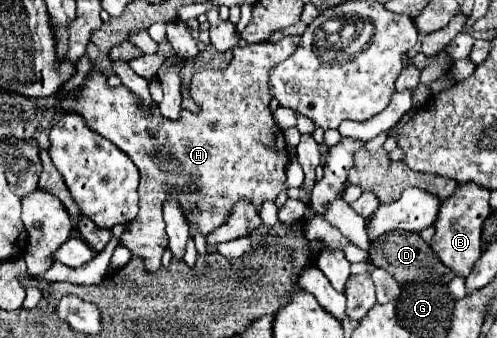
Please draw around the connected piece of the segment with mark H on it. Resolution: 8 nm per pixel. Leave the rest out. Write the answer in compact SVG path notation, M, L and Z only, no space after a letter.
M291 35L283 37L277 43L247 45L245 49L235 47L233 59L227 69L217 71L206 69L193 75L191 97L195 99L195 103L199 103L201 111L191 113L183 109L177 121L165 119L163 123L163 117L157 111L153 111L153 115L149 115L149 111L141 111L139 107L141 103L133 99L133 93L125 85L109 87L107 77L97 69L87 75L87 83L81 87L77 95L71 95L69 91L57 95L57 101L65 111L81 115L95 133L113 141L113 145L125 151L137 165L141 173L141 183L139 183L141 205L137 219L131 221L125 233L121 235L121 245L125 245L133 253L133 257L143 257L145 267L149 271L157 271L161 267L161 255L167 249L167 233L161 207L169 191L173 191L173 195L181 199L181 205L189 215L189 221L195 221L201 233L207 235L227 219L237 199L249 199L251 203L255 203L257 209L261 209L261 203L277 199L277 195L285 189L285 167L289 163L289 157L287 157L287 145L283 145L285 143L283 133L279 131L279 127L271 117L269 79L271 79L271 69L283 59L287 59L295 51L297 43L299 35Z

